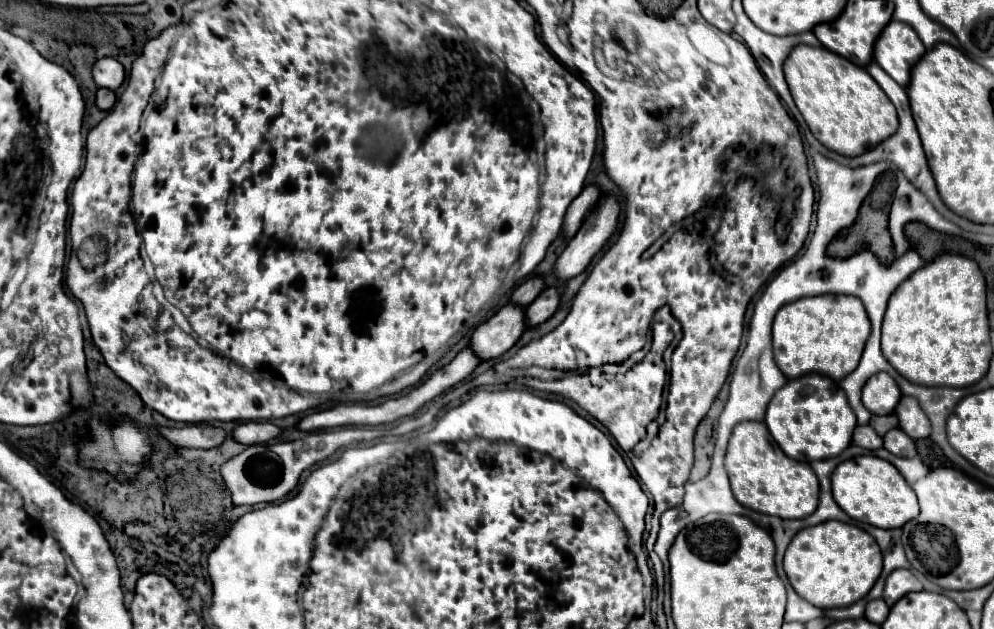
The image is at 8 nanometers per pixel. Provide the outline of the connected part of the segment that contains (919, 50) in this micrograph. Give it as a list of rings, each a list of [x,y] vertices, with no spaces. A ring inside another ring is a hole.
[[[891,20],[875,42],[873,60],[901,86],[909,84],[911,66],[925,54],[917,32],[901,22]]]

